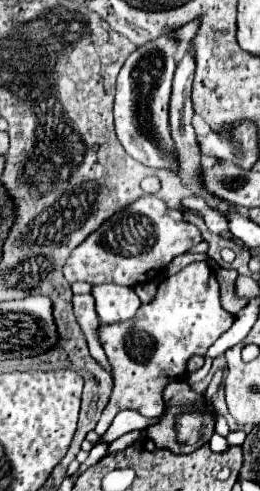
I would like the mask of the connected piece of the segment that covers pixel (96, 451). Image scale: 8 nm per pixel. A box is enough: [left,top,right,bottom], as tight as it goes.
[78,442,109,474]

